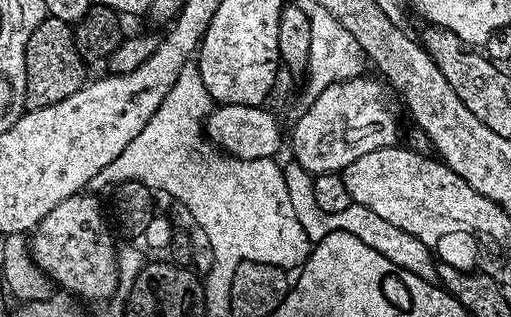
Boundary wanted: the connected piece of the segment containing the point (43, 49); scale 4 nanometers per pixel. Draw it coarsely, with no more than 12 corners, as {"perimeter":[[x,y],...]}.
{"perimeter":[[46,17],[26,45],[25,108],[66,101],[86,64],[73,24]]}

